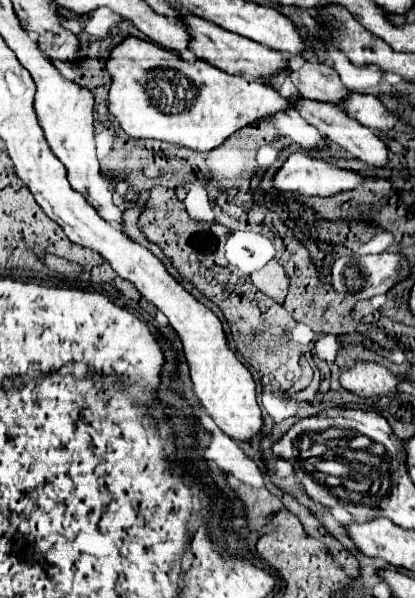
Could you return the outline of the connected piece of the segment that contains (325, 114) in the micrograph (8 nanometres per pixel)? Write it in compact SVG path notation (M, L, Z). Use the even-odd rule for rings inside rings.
M297 99L295 103L295 109L301 113L301 117L315 125L321 133L325 133L333 143L337 143L341 149L345 149L351 157L355 159L361 159L365 161L369 167L375 167L375 169L381 169L381 167L387 167L389 165L389 151L387 151L387 145L375 137L375 131L373 129L367 129L363 127L359 121L351 119L341 107L337 105L331 105L331 103L319 103L319 101L307 101L307 99Z

